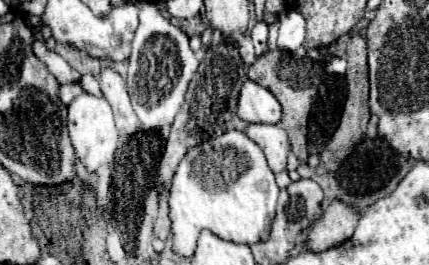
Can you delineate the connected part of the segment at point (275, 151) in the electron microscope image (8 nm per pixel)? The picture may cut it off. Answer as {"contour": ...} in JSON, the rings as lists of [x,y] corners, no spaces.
{"contour":[[[248,125],[246,135],[260,145],[274,173],[286,171],[286,155],[290,151],[288,135],[280,125]]]}

